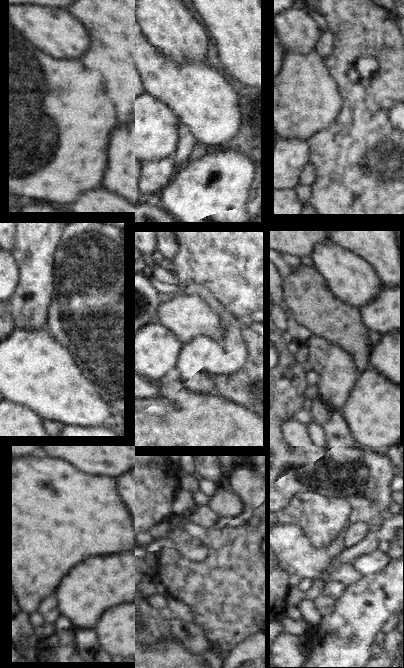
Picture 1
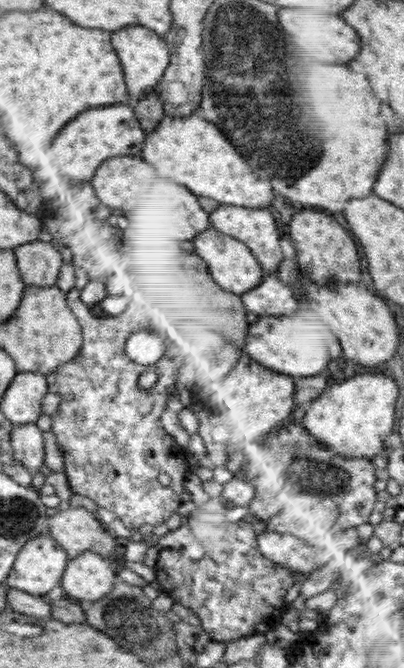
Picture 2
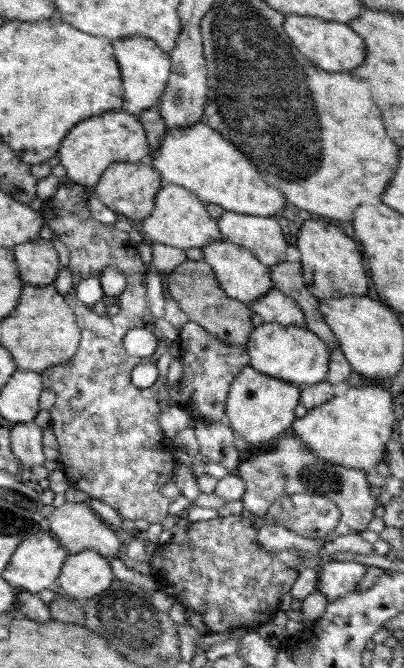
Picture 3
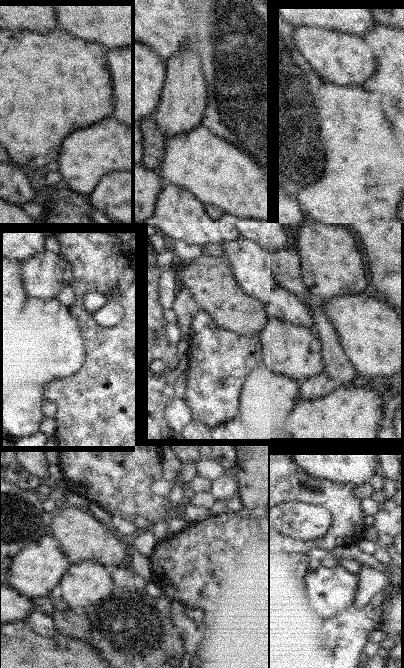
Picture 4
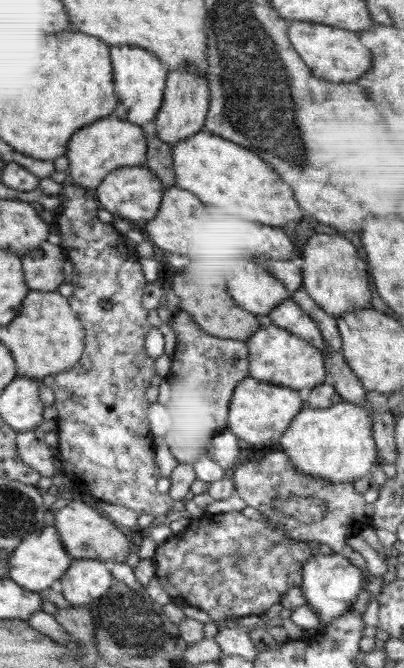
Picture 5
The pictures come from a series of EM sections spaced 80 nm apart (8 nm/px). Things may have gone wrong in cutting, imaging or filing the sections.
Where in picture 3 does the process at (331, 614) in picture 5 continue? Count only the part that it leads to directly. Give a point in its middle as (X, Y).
(337, 580)

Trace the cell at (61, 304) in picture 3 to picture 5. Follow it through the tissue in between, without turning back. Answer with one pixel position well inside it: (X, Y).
(48, 339)

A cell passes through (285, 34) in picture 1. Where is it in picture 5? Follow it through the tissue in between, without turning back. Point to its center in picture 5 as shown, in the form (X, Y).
(44, 266)

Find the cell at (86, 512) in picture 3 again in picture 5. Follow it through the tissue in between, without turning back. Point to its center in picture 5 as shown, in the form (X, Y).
(86, 534)

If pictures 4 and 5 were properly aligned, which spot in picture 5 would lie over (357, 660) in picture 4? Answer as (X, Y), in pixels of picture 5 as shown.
(360, 651)

